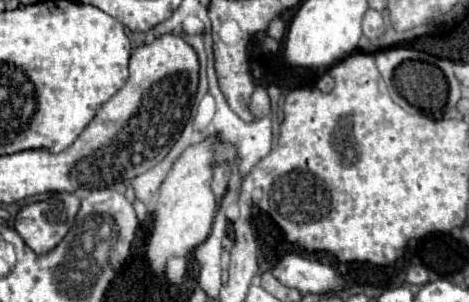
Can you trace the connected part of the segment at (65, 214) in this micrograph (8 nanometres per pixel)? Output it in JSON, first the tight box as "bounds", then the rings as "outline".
{"bounds":[16,192,80,254],"outline":[[[68,192],[54,194],[46,202],[28,204],[16,216],[16,232],[22,236],[22,240],[26,242],[26,246],[32,248],[36,254],[48,254],[70,232],[70,226],[74,224],[78,208],[80,208],[80,200],[76,198],[76,194],[68,194]]]}

